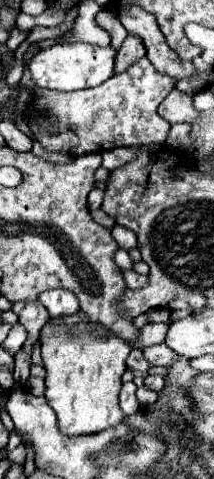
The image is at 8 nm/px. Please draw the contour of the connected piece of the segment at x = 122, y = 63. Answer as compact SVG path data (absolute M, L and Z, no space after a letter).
M127 34L127 38L123 40L123 44L121 44L121 48L119 48L119 54L117 54L117 58L115 58L115 68L117 68L117 74L119 72L123 72L127 66L131 66L133 62L137 62L137 58L143 58L147 54L147 50L145 50L145 46L143 46L143 42L137 38L137 36L133 36L133 34Z

